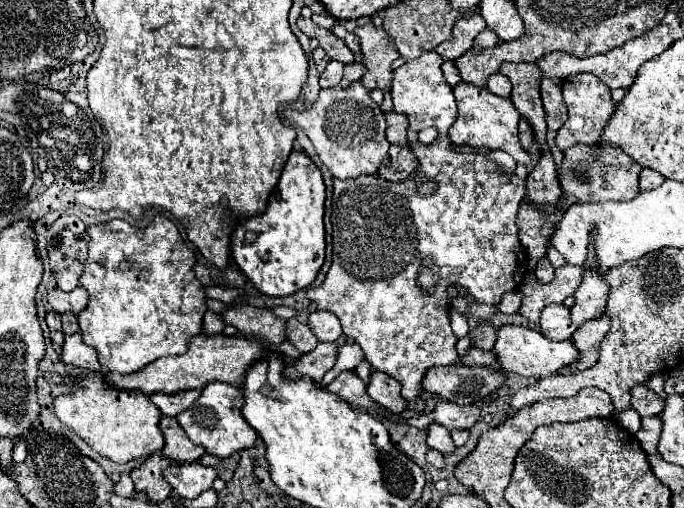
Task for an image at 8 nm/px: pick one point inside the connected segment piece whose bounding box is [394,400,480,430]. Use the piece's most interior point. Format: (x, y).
(452, 416)

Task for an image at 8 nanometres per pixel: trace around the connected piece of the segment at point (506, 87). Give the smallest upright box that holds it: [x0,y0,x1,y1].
[488,74,512,98]

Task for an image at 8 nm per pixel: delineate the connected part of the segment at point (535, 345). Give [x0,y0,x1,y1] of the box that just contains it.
[494,326,582,378]

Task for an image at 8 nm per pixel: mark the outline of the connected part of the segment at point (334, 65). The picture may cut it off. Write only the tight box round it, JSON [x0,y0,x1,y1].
[320,60,344,88]

